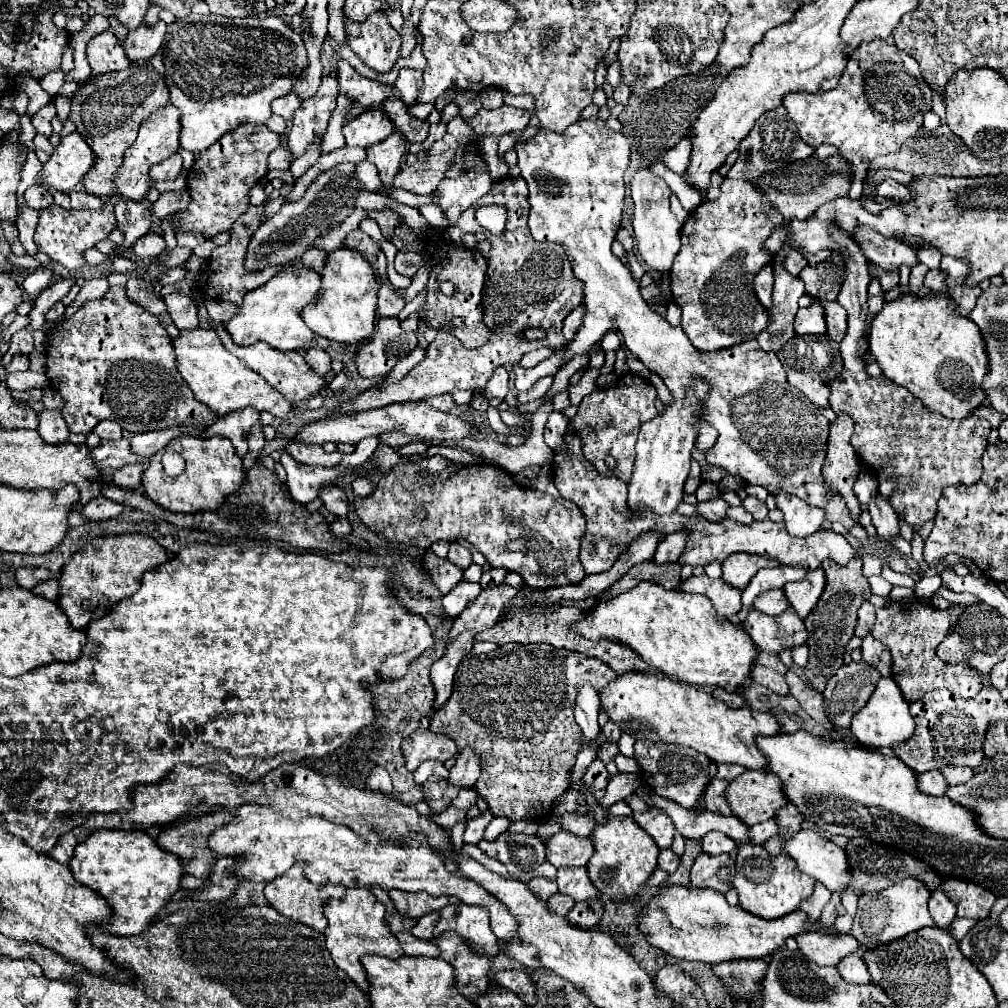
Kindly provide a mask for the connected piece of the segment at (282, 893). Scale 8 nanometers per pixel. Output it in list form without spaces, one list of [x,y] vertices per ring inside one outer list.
[[[301,861],[299,865],[293,865],[287,873],[283,873],[281,877],[275,877],[273,881],[269,881],[265,885],[265,897],[267,901],[271,903],[271,907],[275,907],[281,915],[289,917],[289,919],[295,919],[299,923],[305,923],[309,927],[313,927],[315,931],[323,933],[327,929],[327,921],[323,917],[323,907],[325,907],[325,901],[329,901],[331,897],[345,897],[345,887],[343,885],[315,885],[311,881],[307,881],[305,877],[305,863]]]

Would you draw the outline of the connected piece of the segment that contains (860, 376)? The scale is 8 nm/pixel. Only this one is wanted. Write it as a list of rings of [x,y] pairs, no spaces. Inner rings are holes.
[[[831,227],[831,235],[833,239],[843,245],[849,251],[849,257],[845,257],[845,265],[847,265],[847,277],[845,283],[841,287],[841,293],[837,297],[837,301],[847,309],[849,319],[847,319],[847,333],[841,339],[841,357],[843,357],[843,373],[833,379],[831,383],[831,409],[835,413],[845,413],[855,421],[855,431],[851,437],[851,445],[859,457],[859,461],[863,465],[867,465],[869,473],[875,475],[877,481],[887,481],[893,479],[895,481],[895,491],[889,497],[889,503],[893,505],[893,509],[897,509],[899,519],[903,519],[911,529],[921,529],[925,523],[935,517],[937,513],[937,501],[941,497],[941,493],[951,487],[951,485],[975,485],[983,473],[983,465],[981,465],[981,455],[987,447],[987,435],[991,425],[985,419],[979,419],[975,415],[965,417],[965,419],[945,419],[937,413],[929,413],[917,399],[913,399],[909,395],[907,389],[895,385],[893,381],[889,381],[887,377],[869,377],[865,371],[865,355],[867,355],[867,287],[869,287],[869,261],[865,261],[865,255],[861,251],[861,247],[843,231],[837,231]]]

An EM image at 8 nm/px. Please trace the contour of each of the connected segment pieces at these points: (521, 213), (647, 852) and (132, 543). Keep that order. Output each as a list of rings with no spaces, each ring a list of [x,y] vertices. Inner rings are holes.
[[[505,177],[495,181],[491,191],[477,201],[479,205],[501,203],[509,207],[509,227],[501,237],[495,237],[481,229],[481,233],[485,233],[487,241],[491,243],[491,251],[487,255],[489,269],[483,293],[489,293],[489,307],[485,307],[485,311],[493,335],[485,343],[485,347],[465,349],[461,341],[453,337],[453,331],[437,331],[435,341],[427,349],[427,357],[417,367],[413,367],[399,383],[381,381],[355,397],[341,399],[339,407],[333,413],[353,413],[385,407],[391,403],[421,401],[435,395],[451,393],[453,389],[483,389],[497,367],[505,363],[517,363],[527,351],[567,343],[561,333],[563,319],[581,303],[581,297],[585,297],[583,285],[581,281],[577,281],[563,249],[545,249],[543,243],[531,237],[527,229],[527,193],[529,189],[523,177]],[[527,327],[543,327],[547,335],[539,341],[523,341],[521,331]]]
[[[611,815],[605,825],[597,825],[591,833],[591,841],[595,845],[595,853],[587,863],[589,877],[593,885],[601,891],[605,899],[611,901],[633,901],[643,883],[657,869],[657,843],[629,817]]]
[[[115,535],[101,537],[95,545],[87,545],[83,551],[71,557],[71,561],[61,571],[61,595],[59,605],[69,617],[69,623],[75,629],[85,629],[89,621],[101,619],[113,603],[139,591],[141,577],[149,569],[157,569],[161,563],[167,563],[169,557],[165,549],[147,535]]]

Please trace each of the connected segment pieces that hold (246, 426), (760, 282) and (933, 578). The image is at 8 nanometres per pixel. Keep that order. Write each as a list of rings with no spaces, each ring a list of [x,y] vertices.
[[[241,409],[229,415],[223,415],[217,423],[209,425],[209,429],[205,431],[217,431],[219,437],[227,437],[233,445],[239,457],[243,457],[247,453],[247,433],[249,429],[259,421],[259,411],[257,409]]]
[[[765,265],[765,269],[761,269],[761,273],[757,273],[753,287],[755,287],[755,293],[761,301],[761,305],[765,305],[767,309],[773,307],[773,267],[771,265]]]
[[[925,575],[917,581],[915,593],[917,597],[933,597],[933,593],[941,587],[941,575]]]

